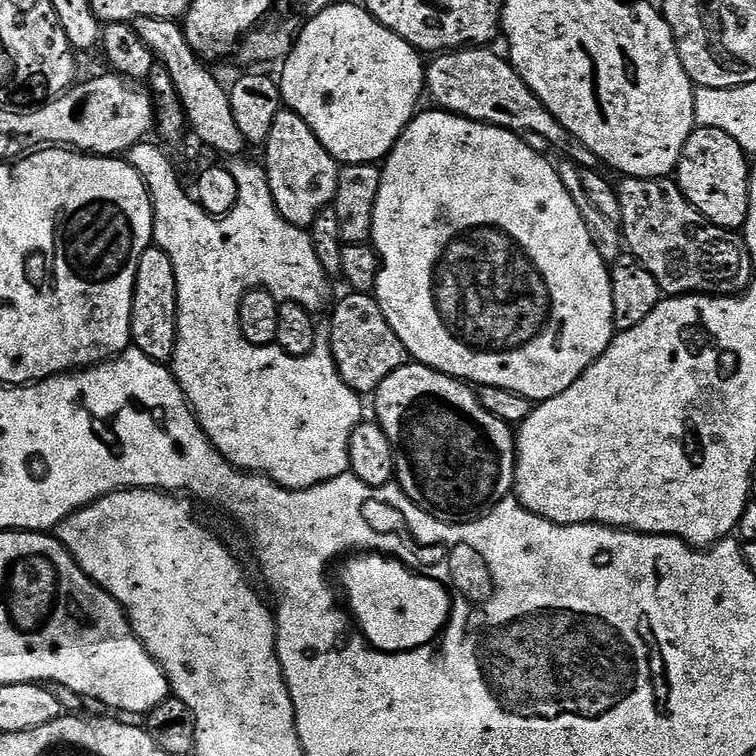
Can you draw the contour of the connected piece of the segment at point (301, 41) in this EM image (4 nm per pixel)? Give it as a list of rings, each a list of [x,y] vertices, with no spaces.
[[[342,2],[338,6],[330,6],[317,16],[311,17],[301,27],[300,35],[296,37],[296,43],[292,45],[292,49],[288,51],[288,55],[282,61],[282,67],[284,69],[281,70],[280,76],[278,75],[278,83],[283,107],[289,112],[298,114],[298,118],[302,118],[302,122],[306,122],[306,126],[310,126],[310,130],[314,130],[314,138],[318,138],[318,142],[322,142],[322,146],[326,146],[328,153],[341,165],[376,164],[383,161],[395,146],[396,140],[403,134],[405,126],[411,122],[413,116],[417,115],[418,109],[421,107],[421,105],[419,106],[420,95],[424,96],[426,92],[425,57],[413,44],[398,38],[398,34],[394,34],[394,30],[379,24],[359,3]]]

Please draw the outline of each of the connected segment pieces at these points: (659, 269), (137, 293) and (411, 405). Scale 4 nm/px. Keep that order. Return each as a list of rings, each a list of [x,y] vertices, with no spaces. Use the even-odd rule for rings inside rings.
[[[626,176],[615,185],[620,203],[618,227],[622,233],[627,251],[643,268],[654,274],[661,293],[665,297],[690,296],[735,296],[753,283],[752,268],[754,261],[750,258],[743,239],[735,231],[714,226],[682,194],[680,185],[672,178],[642,178]]]
[[[150,247],[138,258],[138,270],[134,278],[134,294],[130,310],[131,347],[142,350],[146,358],[168,364],[176,345],[176,319],[178,318],[178,294],[174,282],[174,266],[161,248]]]
[[[405,362],[401,368],[394,370],[394,374],[390,374],[390,378],[386,378],[377,386],[374,399],[376,399],[374,419],[382,426],[386,438],[390,438],[394,450],[395,483],[399,484],[406,498],[410,498],[410,502],[414,502],[422,511],[429,512],[431,516],[437,516],[440,520],[467,522],[483,516],[496,505],[497,500],[505,499],[513,491],[516,482],[516,437],[513,425],[502,422],[502,418],[494,418],[494,414],[490,414],[490,410],[482,406],[479,395],[465,381],[458,380],[455,376],[447,376],[446,373],[433,368],[427,368],[424,364]]]

